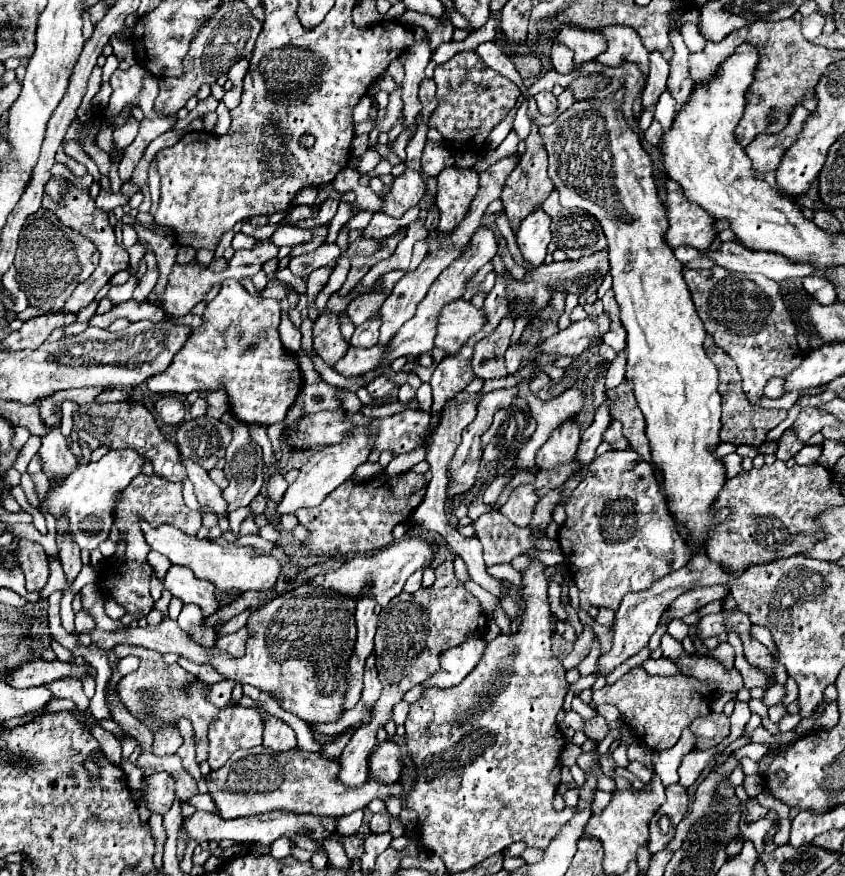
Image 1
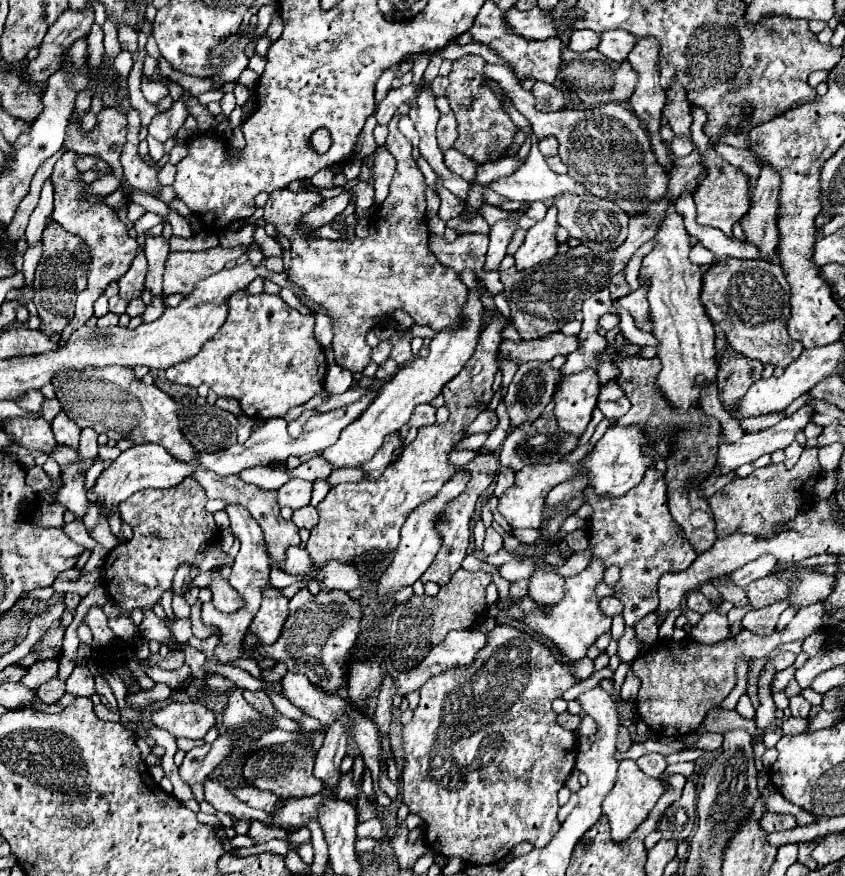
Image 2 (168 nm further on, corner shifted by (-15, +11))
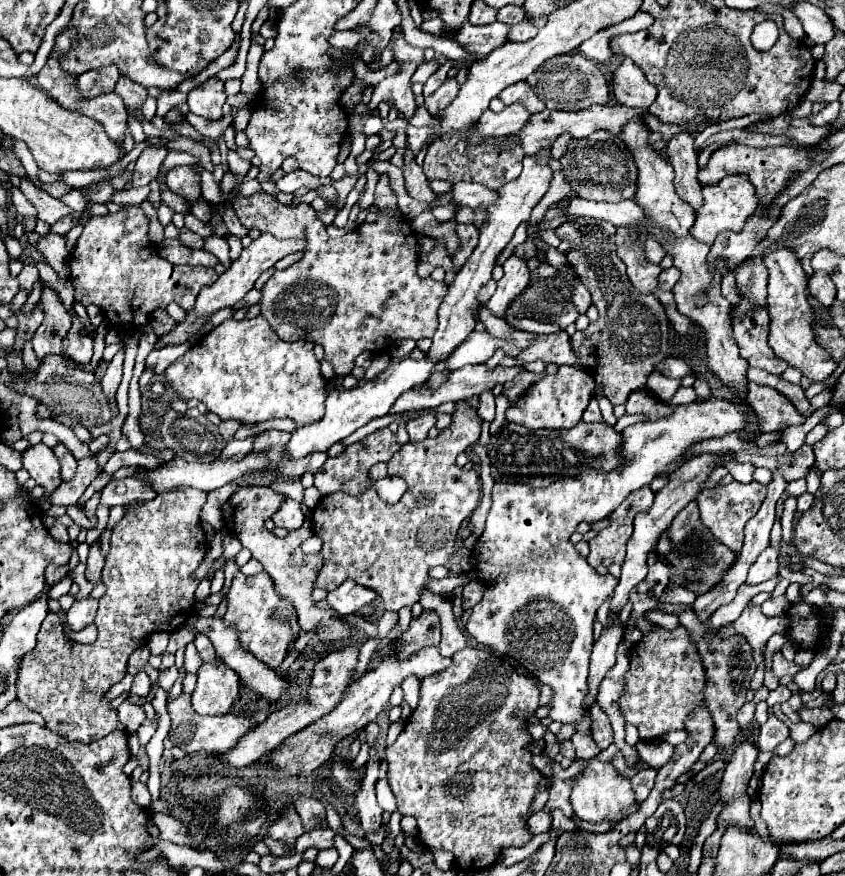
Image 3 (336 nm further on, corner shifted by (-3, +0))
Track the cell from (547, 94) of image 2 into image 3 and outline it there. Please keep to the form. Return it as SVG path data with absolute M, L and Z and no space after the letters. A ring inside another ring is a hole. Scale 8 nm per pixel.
M510 104L500 114L486 110L478 120L478 130L472 136L472 142L480 142L486 136L516 134L520 128L524 128L524 124L528 124L528 116L532 114L524 108L524 104Z

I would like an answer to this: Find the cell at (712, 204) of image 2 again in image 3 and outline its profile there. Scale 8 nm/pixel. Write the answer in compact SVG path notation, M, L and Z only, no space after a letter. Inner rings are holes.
M728 174L718 184L706 184L706 186L702 186L702 194L704 194L704 204L696 212L696 222L694 222L690 234L708 246L724 230L742 232L744 224L748 222L748 216L752 216L752 212L758 208L754 188L748 180L748 176L744 176L744 174Z

